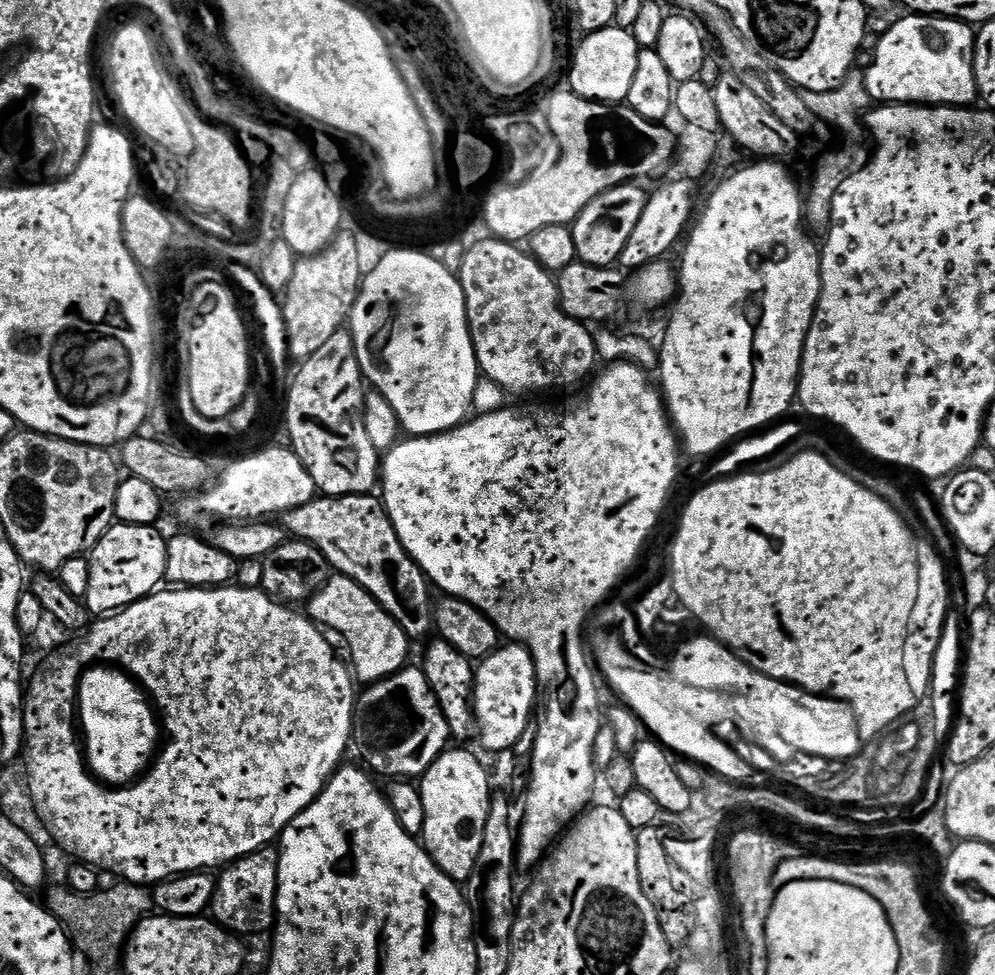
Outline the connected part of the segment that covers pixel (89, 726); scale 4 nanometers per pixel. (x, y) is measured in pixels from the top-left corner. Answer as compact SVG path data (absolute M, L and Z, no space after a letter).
M97 664L87 668L80 680L78 697L78 728L82 733L82 747L88 762L88 771L101 784L124 784L124 780L132 780L132 776L140 776L144 768L152 768L152 764L160 765L160 760L167 755L172 744L172 732L168 730L168 720L156 712L156 704L142 700L142 688L136 678L128 672L122 674L118 666Z

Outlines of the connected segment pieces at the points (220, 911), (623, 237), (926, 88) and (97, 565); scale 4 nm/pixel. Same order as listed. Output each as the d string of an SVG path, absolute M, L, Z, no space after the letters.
M265 846L227 865L219 873L216 893L210 909L211 919L221 928L241 938L271 933L276 922L276 895L280 854L275 847Z
M639 183L623 184L614 190L606 190L606 194L598 194L582 214L572 221L570 227L574 234L574 250L576 259L581 264L613 267L619 261L626 242L630 242L630 233L638 226L638 218L642 218L642 210L646 206L649 193L643 192Z
M904 14L897 24L892 24L885 30L884 37L876 44L872 65L866 68L865 82L870 100L889 104L975 105L978 100L974 82L975 41L973 25L966 24L963 20L951 20L949 16Z
M113 523L90 553L90 586L86 607L93 617L103 618L122 608L131 608L139 600L151 596L165 583L166 550L165 537L156 533L155 527Z

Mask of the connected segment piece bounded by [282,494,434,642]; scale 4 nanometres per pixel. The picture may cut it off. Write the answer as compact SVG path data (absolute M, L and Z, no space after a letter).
M320 494L315 500L306 502L306 506L283 513L282 527L291 537L305 540L322 550L333 573L358 582L358 586L368 591L380 603L382 610L386 610L386 614L393 616L398 626L402 626L409 641L427 641L433 635L434 599L430 581L402 546L394 530L394 522L390 522L379 495Z

